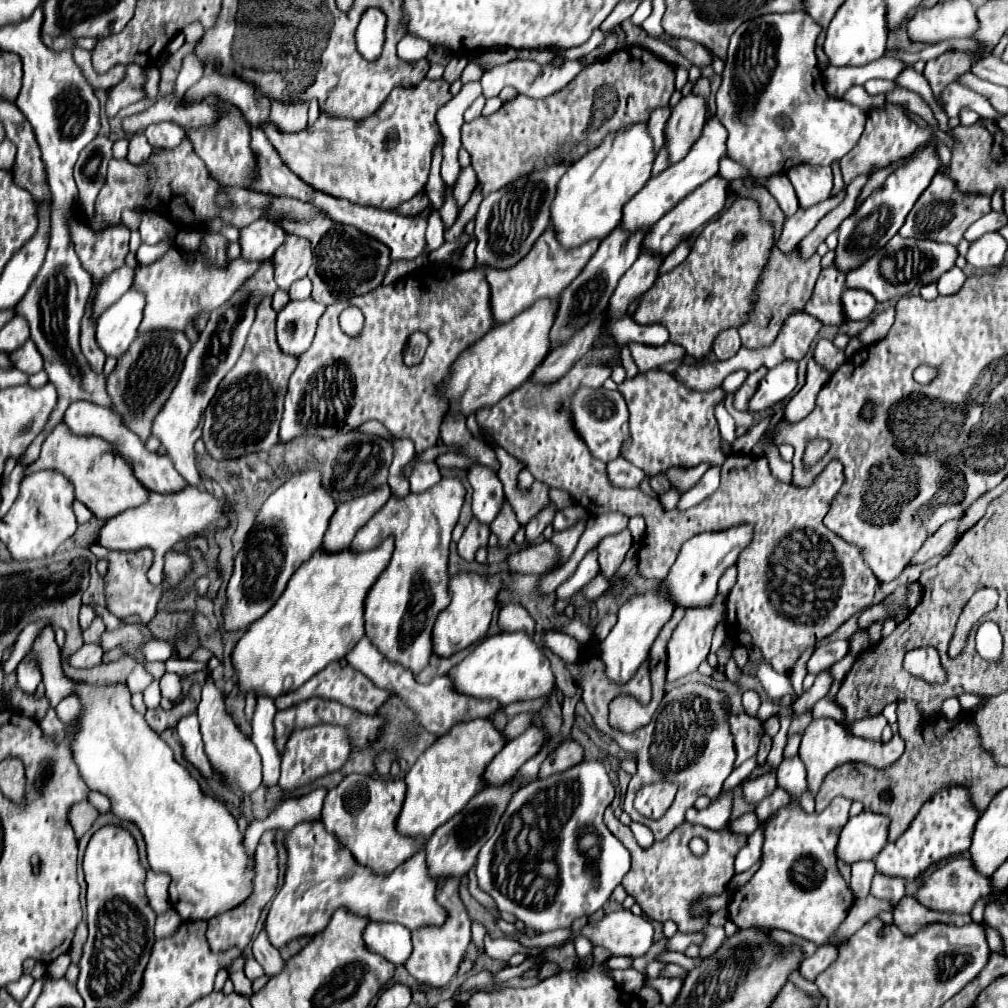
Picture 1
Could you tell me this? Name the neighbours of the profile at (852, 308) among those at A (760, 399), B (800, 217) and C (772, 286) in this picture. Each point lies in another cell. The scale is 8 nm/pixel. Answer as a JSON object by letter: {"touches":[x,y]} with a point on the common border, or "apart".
{"A":"apart","B":"apart","C":"apart"}

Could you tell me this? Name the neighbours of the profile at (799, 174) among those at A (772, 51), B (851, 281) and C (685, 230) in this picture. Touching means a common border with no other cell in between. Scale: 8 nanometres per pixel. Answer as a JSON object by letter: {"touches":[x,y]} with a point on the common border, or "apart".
{"A":{"touches":[808,164]},"B":"apart","C":"apart"}

